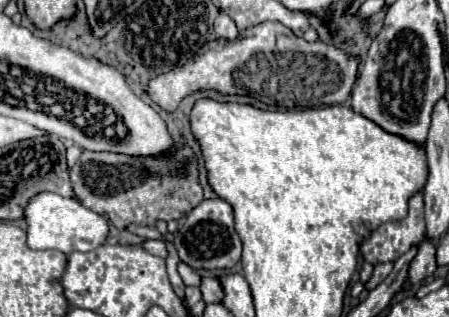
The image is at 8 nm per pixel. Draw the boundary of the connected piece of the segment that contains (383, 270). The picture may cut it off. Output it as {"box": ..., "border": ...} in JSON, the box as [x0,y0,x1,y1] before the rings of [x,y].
{"box":[366,262,394,290],"border":[[[384,262],[384,264],[378,264],[378,266],[374,266],[374,274],[372,274],[372,278],[368,280],[368,284],[366,284],[366,288],[370,290],[370,288],[374,288],[374,286],[378,286],[390,272],[392,272],[392,268],[394,268],[394,264],[392,262]]]}

